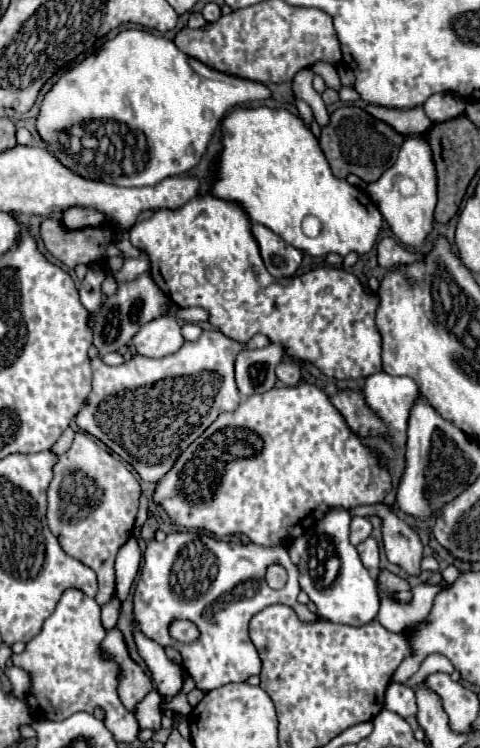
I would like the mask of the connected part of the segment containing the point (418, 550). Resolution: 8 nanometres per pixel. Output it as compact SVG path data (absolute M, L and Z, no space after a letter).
M375 504L375 506L357 506L349 510L351 516L355 514L377 514L383 520L383 548L387 560L391 564L399 564L407 574L417 576L421 558L423 558L423 544L419 534L401 518L397 518L389 508Z

